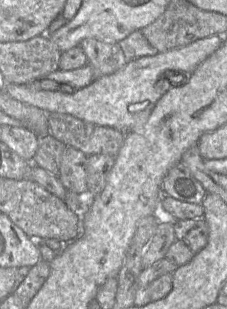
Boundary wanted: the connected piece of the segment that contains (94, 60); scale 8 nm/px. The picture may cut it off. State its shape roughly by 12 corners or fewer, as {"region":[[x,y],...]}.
{"region":[[86,38],[79,45],[94,78],[128,62],[118,43]]}

